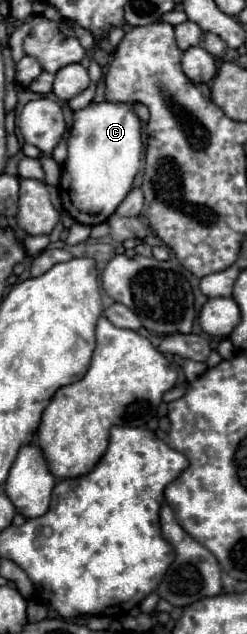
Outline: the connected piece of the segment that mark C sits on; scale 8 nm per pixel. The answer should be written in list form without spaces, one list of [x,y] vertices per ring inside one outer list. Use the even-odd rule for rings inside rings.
[[[88,105],[76,115],[76,123],[70,131],[68,141],[68,157],[62,165],[62,177],[60,177],[60,199],[64,211],[82,225],[98,225],[104,223],[118,205],[126,199],[126,195],[132,189],[134,177],[140,169],[142,159],[142,135],[140,135],[140,119],[130,113],[130,105]]]

